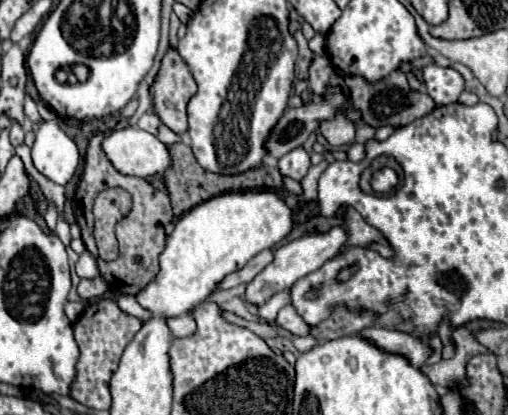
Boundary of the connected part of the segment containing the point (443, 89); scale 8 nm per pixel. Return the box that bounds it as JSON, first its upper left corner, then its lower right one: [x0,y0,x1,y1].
[423,64,465,106]

